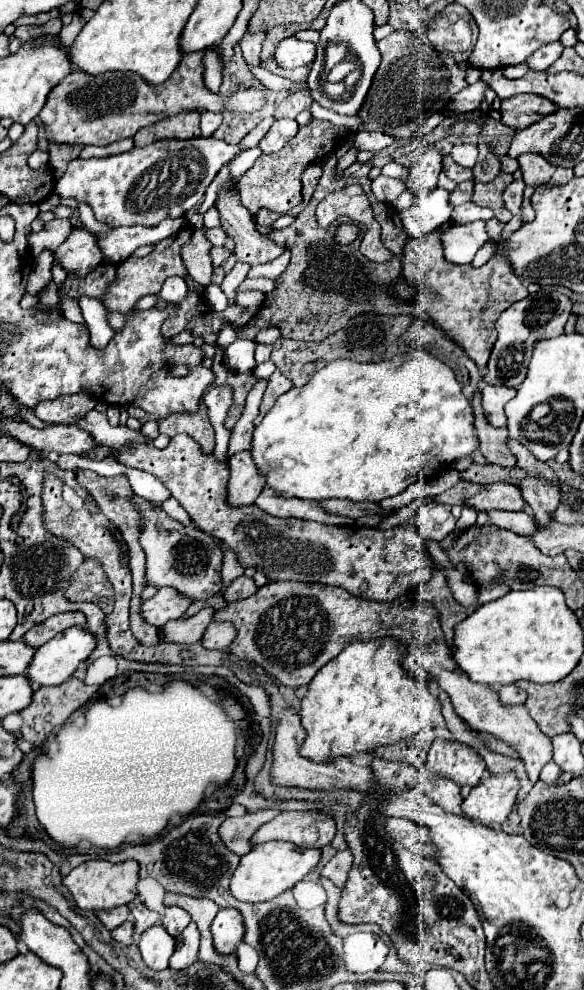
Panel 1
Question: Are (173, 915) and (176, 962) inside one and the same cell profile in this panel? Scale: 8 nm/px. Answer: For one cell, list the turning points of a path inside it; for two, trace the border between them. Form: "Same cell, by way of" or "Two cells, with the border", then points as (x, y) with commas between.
Two cells, with the border (176, 938), (182, 933), (182, 930), (186, 928), (186, 926), (188, 926), (188, 924), (191, 921)

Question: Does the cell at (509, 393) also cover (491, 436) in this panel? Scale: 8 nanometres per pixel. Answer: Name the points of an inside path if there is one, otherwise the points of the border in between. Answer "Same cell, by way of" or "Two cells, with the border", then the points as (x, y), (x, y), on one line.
Two cells, with the border (480, 388), (482, 395), (482, 406), (484, 412), (486, 413), (487, 419), (490, 421), (490, 424), (493, 424), (497, 427), (507, 427)

